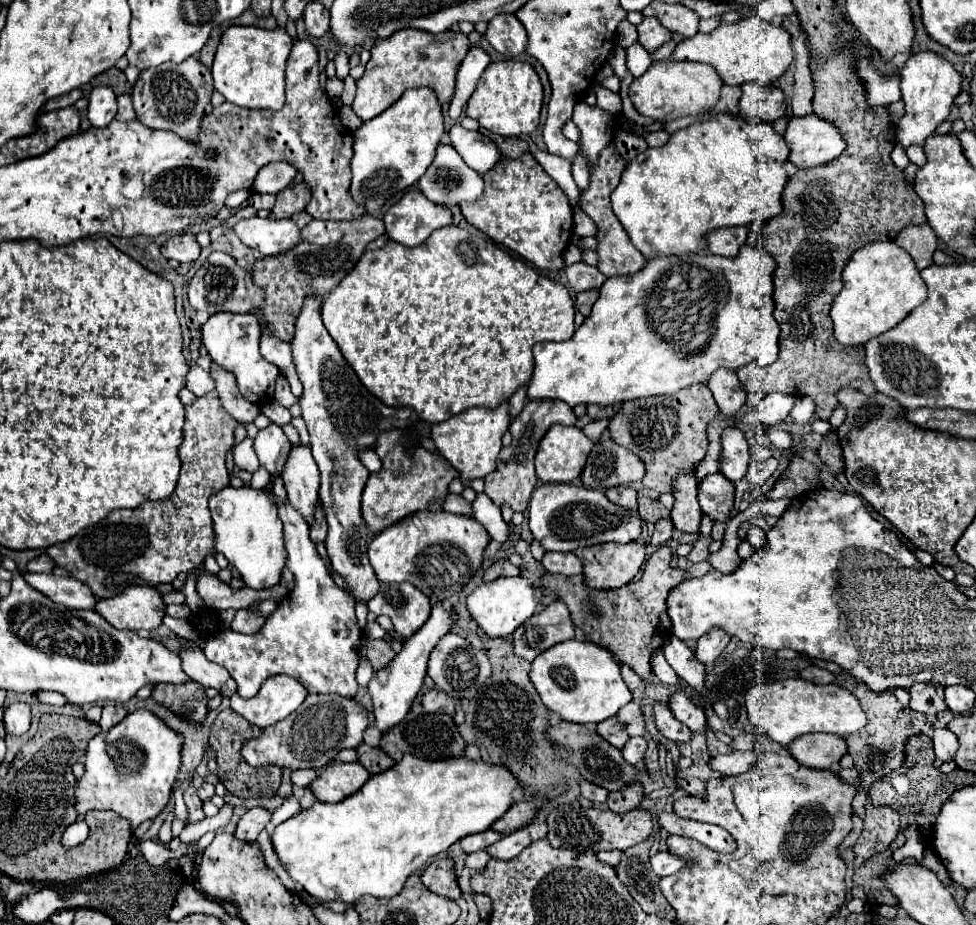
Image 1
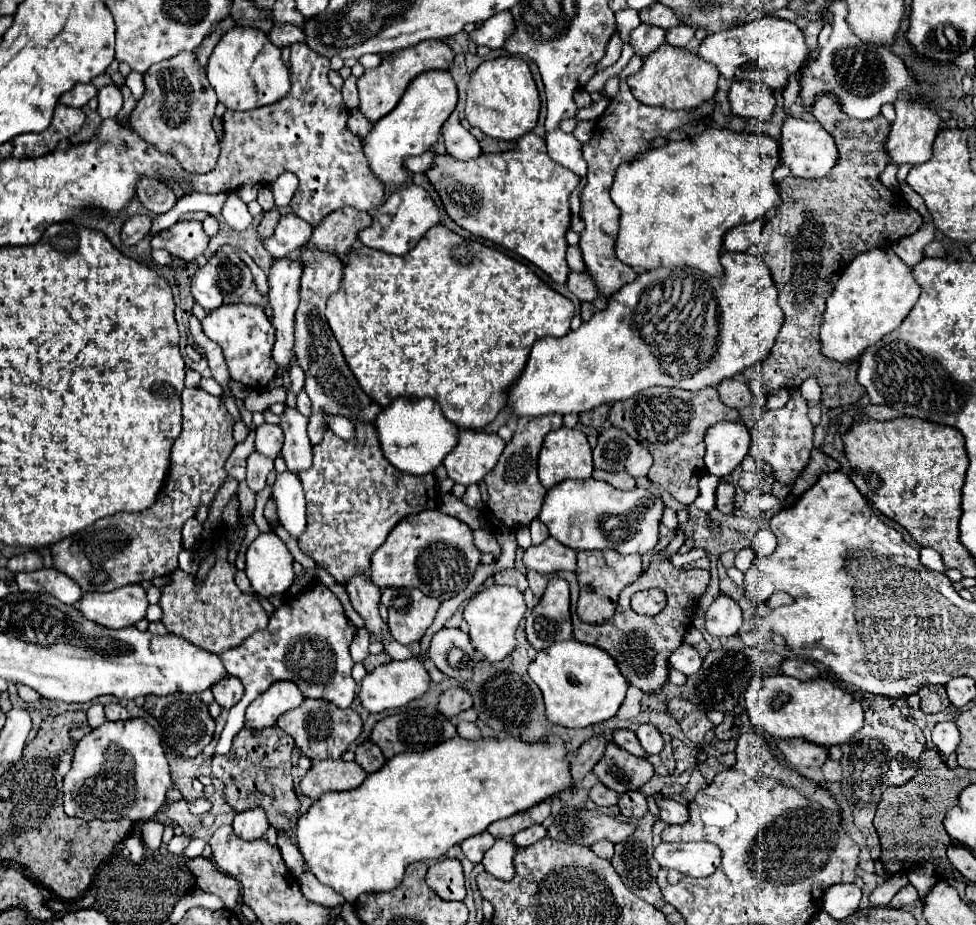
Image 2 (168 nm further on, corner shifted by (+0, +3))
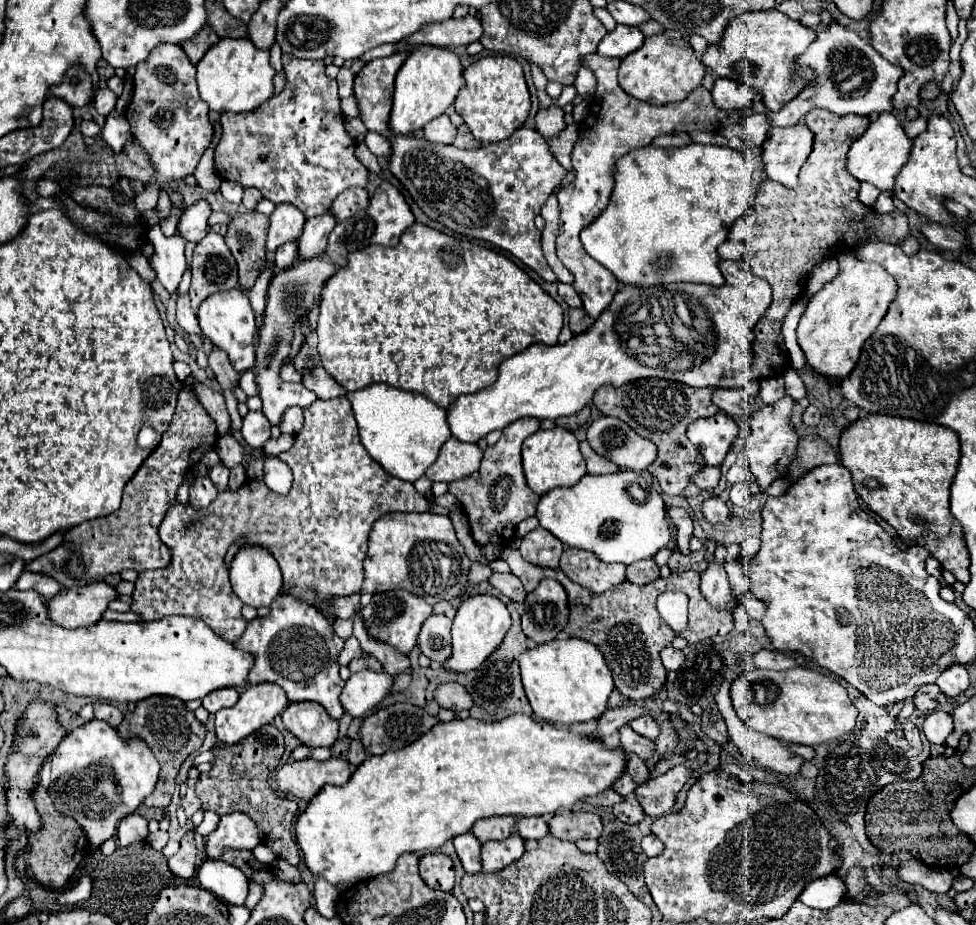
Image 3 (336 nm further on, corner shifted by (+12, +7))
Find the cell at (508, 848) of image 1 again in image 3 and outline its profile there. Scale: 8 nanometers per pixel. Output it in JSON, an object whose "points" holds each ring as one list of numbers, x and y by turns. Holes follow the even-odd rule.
{"points":[[530,816,530,818,520,818,518,826,516,826,516,832,524,838,524,840,538,840,538,838,544,838,548,834,548,822,546,818,542,816]]}

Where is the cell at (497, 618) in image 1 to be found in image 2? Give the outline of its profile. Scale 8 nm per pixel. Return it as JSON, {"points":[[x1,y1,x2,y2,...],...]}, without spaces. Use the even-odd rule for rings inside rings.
{"points":[[506,584,482,586,464,606,464,620,468,622,468,628,470,628,468,634,474,650,478,650,482,658,488,662,498,662,506,658,516,646,514,634,520,620,524,618,524,612,526,612,526,602,524,602,524,594,518,592,518,588,506,586]]}

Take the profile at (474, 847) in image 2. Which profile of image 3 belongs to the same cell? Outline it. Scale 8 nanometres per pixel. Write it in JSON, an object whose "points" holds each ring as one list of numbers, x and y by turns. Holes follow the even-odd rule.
{"points":[[466,832,462,836,454,838,456,854,468,874,480,874,482,872,482,858,480,858,480,848,482,844,476,840,472,832]]}

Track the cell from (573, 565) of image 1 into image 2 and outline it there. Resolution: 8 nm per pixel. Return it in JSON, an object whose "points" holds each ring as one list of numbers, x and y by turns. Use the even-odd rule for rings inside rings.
{"points":[[548,538,540,546,530,546,522,556,524,568,536,570,540,574,550,574,558,570,576,570,576,550,562,546,558,540]]}

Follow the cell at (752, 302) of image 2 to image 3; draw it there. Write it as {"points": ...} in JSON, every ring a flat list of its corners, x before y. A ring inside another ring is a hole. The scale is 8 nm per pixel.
{"points":[[722,260,720,266,722,276,726,276,726,284,720,288,704,284,670,284,652,288,624,286,588,332,574,336,566,344,546,348,534,344,524,352,504,360,500,366,500,376,494,384,476,394,458,396,454,404,450,404,446,414,452,436,460,442,474,444,486,438,492,430,504,430,508,424,520,418,556,420,560,416,572,416,586,404,590,404,594,392,608,382,618,388,640,378,666,378,684,382,692,388,738,388,736,380,744,370,748,370,752,358,754,326,770,306,772,294,770,284,764,278,758,278,744,260],[658,308,662,308,662,314],[664,308,670,310,666,312],[658,324,662,324,664,328,656,330]]}

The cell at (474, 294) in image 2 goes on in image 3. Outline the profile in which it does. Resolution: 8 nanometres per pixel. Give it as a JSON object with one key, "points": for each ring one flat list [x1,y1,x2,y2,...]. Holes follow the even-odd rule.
{"points":[[412,224,400,238,398,246,394,248,386,248,386,246,376,246,370,244,362,250,356,250,348,256,348,266,342,268,340,272,336,272,332,276,330,282,326,282,324,290,322,290,322,304,320,304,320,316,318,316,318,338,320,338,320,362,326,368,326,372,340,384,344,386,348,392,354,390,362,390,370,384,376,382,384,382,402,390,410,390,410,392,418,392,424,394,426,398,430,398,434,404,448,408,456,396,460,394,470,394,470,392,478,392,486,386,490,386,492,382,496,382,498,378,498,366,502,360,526,350,532,344,546,344,546,346,554,346,558,342,558,334,562,328,562,308,560,304,548,296,522,268,518,268,510,258,478,246,470,240,456,240,448,234,442,234,430,226,424,224]]}

